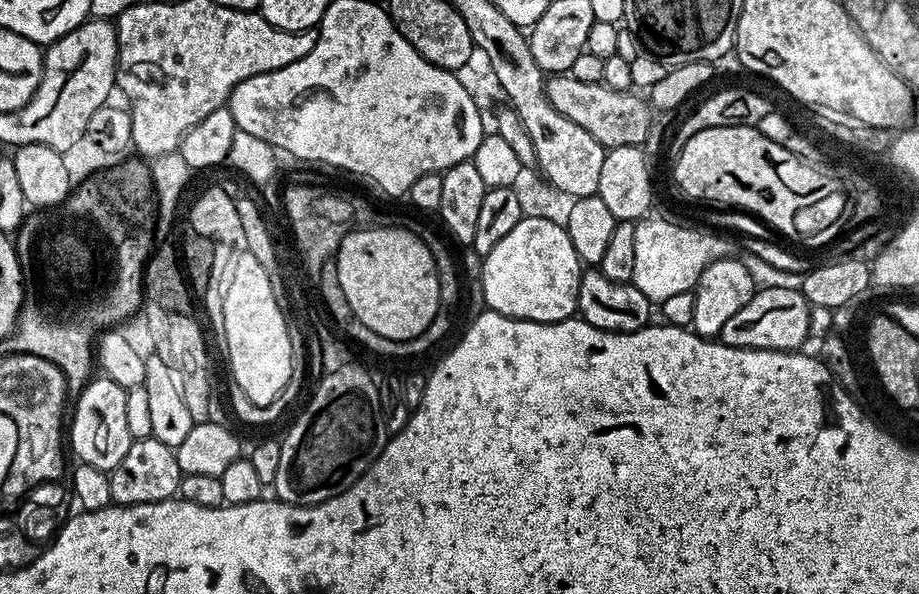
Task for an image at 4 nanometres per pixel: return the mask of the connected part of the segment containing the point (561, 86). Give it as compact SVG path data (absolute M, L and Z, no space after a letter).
M570 74L549 75L544 81L544 89L550 98L550 106L554 106L558 114L563 114L570 118L570 122L582 126L582 130L586 130L586 134L590 134L590 138L597 140L606 150L643 145L643 140L652 128L653 109L649 101L635 91L619 92L603 82L578 82L578 78Z

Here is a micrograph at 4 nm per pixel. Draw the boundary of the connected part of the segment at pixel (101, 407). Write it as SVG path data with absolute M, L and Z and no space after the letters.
M100 374L89 380L75 397L76 409L72 412L72 452L81 464L89 464L103 472L111 472L126 450L130 450L133 438L126 423L126 394L128 389L118 386L109 376Z

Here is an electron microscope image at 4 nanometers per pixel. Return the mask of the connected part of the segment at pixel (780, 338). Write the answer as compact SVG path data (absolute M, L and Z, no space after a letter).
M761 287L733 314L726 326L722 326L718 337L720 343L735 348L753 348L754 350L782 350L795 352L805 347L810 330L810 305L803 291L796 288Z

